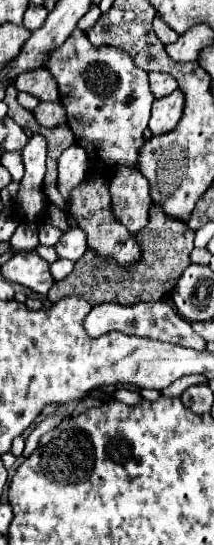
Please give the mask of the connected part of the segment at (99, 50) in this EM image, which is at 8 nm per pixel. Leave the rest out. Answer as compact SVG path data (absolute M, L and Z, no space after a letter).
M79 29L71 33L71 37L63 43L63 47L57 47L47 61L47 67L51 75L59 83L61 103L67 109L67 125L75 133L75 143L87 151L89 159L89 171L99 175L113 175L119 165L123 167L135 167L139 159L139 151L147 141L147 123L151 117L151 105L155 101L147 73L133 65L131 57L125 51L119 51L115 47L93 47L87 39L87 35Z

